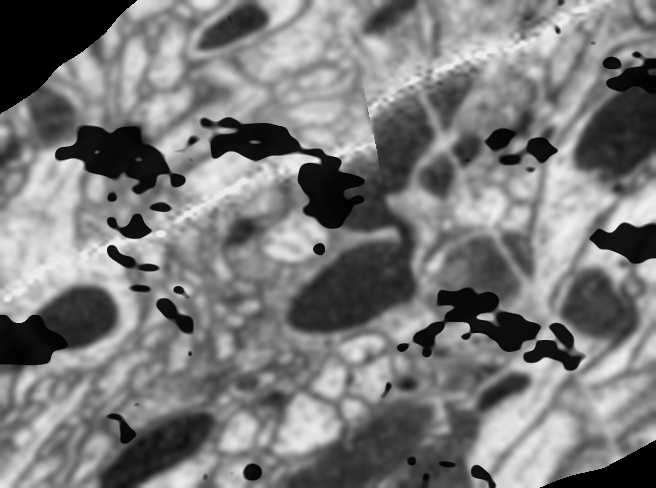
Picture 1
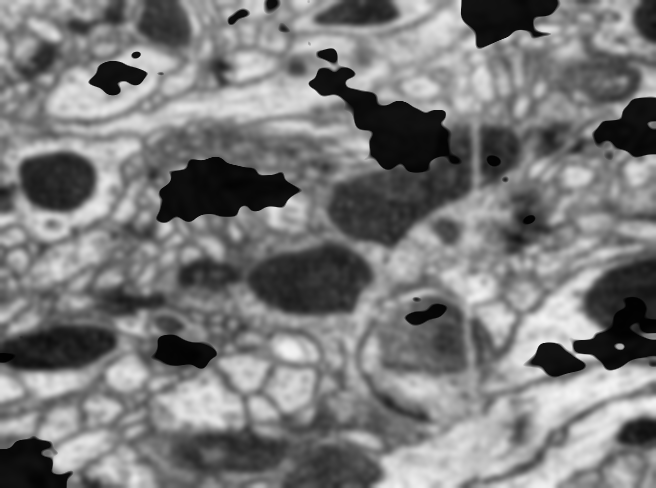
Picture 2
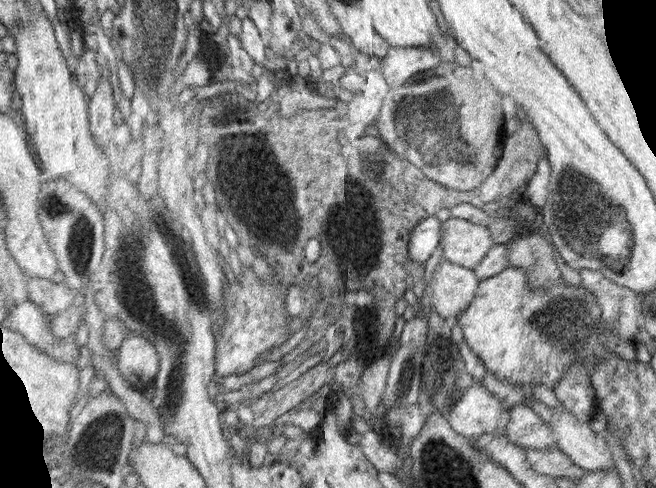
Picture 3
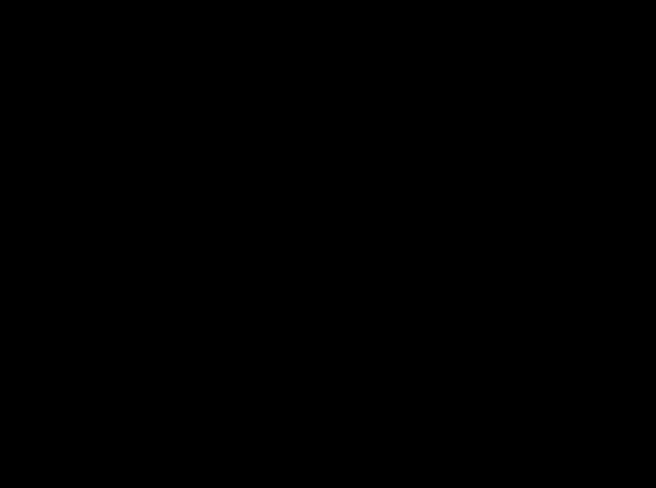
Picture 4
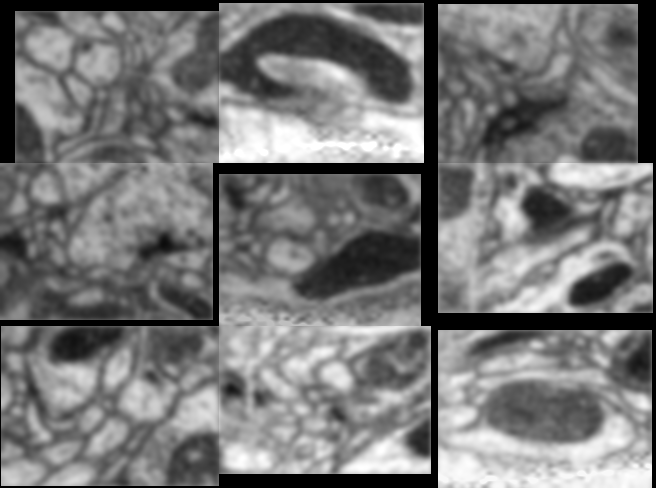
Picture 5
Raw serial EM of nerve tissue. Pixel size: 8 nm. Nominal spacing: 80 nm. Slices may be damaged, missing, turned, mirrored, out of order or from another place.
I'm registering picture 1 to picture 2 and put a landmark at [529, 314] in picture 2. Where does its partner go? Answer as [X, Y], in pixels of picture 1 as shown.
[540, 198]

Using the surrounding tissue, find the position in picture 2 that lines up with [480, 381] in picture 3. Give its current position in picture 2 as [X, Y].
[151, 387]

